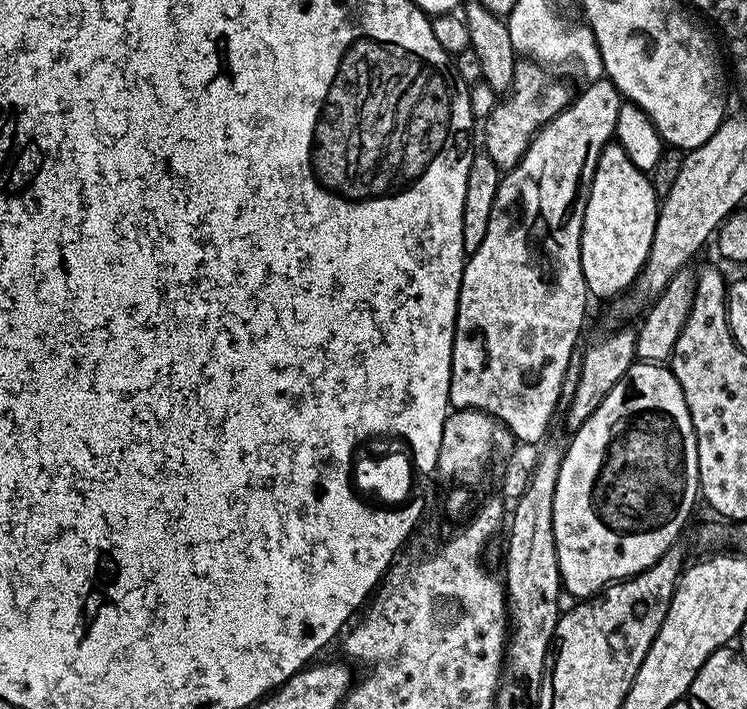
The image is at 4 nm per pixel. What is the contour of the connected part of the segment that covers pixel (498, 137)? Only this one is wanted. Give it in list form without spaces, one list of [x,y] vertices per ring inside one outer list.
[[[527,58],[521,59],[514,70],[514,80],[506,95],[483,121],[483,151],[490,158],[494,158],[494,162],[502,170],[513,168],[536,137],[540,127],[549,124],[562,109],[568,107],[568,88],[556,76],[559,75],[553,74],[545,65]]]

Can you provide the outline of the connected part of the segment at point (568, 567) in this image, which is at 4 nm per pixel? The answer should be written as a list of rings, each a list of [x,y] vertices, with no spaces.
[[[634,362],[634,363],[632,363],[632,365],[631,365],[631,366],[630,366],[630,370],[626,370],[626,374],[625,374],[625,375],[624,375],[624,376],[623,376],[623,378],[621,378],[621,380],[620,380],[620,381],[618,381],[618,382],[617,382],[617,384],[616,384],[616,385],[615,385],[615,386],[614,386],[614,390],[610,390],[610,394],[606,394],[606,398],[602,398],[602,406],[598,406],[598,410],[594,410],[594,414],[590,414],[590,418],[586,418],[586,422],[585,422],[585,423],[584,423],[584,424],[583,424],[583,426],[581,426],[581,427],[580,427],[580,428],[577,428],[577,429],[575,429],[575,431],[573,431],[573,432],[572,432],[572,433],[571,433],[571,435],[572,435],[572,441],[570,441],[570,442],[569,442],[569,444],[568,444],[568,448],[567,448],[567,447],[566,447],[566,451],[565,451],[565,452],[564,452],[564,461],[563,461],[563,462],[562,462],[562,466],[561,466],[561,467],[560,467],[560,469],[559,469],[559,470],[558,470],[558,486],[557,486],[557,487],[556,487],[556,489],[555,489],[555,490],[554,490],[554,542],[555,542],[555,543],[556,543],[556,549],[557,549],[557,550],[558,550],[558,566],[559,566],[559,567],[560,567],[560,583],[561,583],[561,585],[562,585],[562,588],[563,588],[563,591],[564,591],[564,592],[565,592],[565,593],[567,593],[567,595],[568,595],[568,592],[569,592],[569,594],[570,594],[570,595],[572,595],[572,596],[576,596],[576,597],[572,597],[572,598],[591,598],[591,597],[593,597],[593,596],[595,596],[595,595],[597,595],[597,594],[599,594],[599,593],[601,593],[601,592],[603,592],[603,591],[604,591],[604,589],[605,589],[605,588],[607,588],[607,587],[608,587],[608,585],[609,585],[609,584],[615,584],[615,583],[616,583],[616,581],[618,581],[618,580],[629,580],[629,578],[631,578],[631,576],[636,576],[636,575],[638,575],[638,573],[640,573],[640,572],[645,572],[645,570],[646,570],[646,569],[648,569],[648,568],[652,568],[652,567],[654,567],[654,566],[655,566],[655,564],[656,564],[656,563],[657,563],[657,562],[658,562],[658,561],[660,561],[660,560],[661,560],[661,559],[662,559],[662,558],[663,558],[663,556],[664,556],[664,555],[665,555],[665,554],[666,554],[666,550],[667,550],[667,549],[668,549],[668,547],[670,547],[670,546],[671,546],[671,544],[674,544],[674,543],[677,543],[677,541],[679,541],[679,540],[680,540],[680,539],[681,539],[681,537],[680,537],[680,531],[682,531],[682,530],[683,530],[683,528],[684,528],[684,523],[686,523],[686,522],[687,522],[687,520],[688,520],[688,515],[690,515],[690,514],[691,514],[691,512],[692,512],[692,507],[694,507],[694,506],[695,506],[695,504],[696,504],[696,500],[697,500],[697,504],[698,504],[698,497],[699,497],[699,496],[700,496],[700,479],[699,479],[699,478],[698,478],[698,446],[697,446],[697,445],[696,445],[696,431],[695,431],[695,430],[694,430],[694,426],[693,426],[693,425],[692,425],[692,419],[691,419],[691,418],[690,418],[690,410],[689,410],[689,409],[688,409],[688,407],[687,407],[687,406],[686,406],[686,398],[685,398],[685,397],[684,397],[684,395],[683,395],[683,394],[682,394],[682,386],[678,386],[678,382],[677,382],[677,381],[676,381],[676,379],[675,379],[675,378],[674,378],[674,374],[673,374],[673,373],[672,373],[672,370],[671,370],[671,367],[668,367],[668,366],[665,366],[665,365],[663,365],[663,364],[645,364],[645,363],[643,363],[643,362]]]

